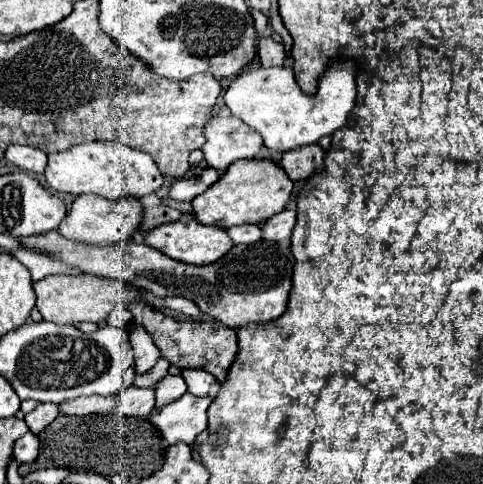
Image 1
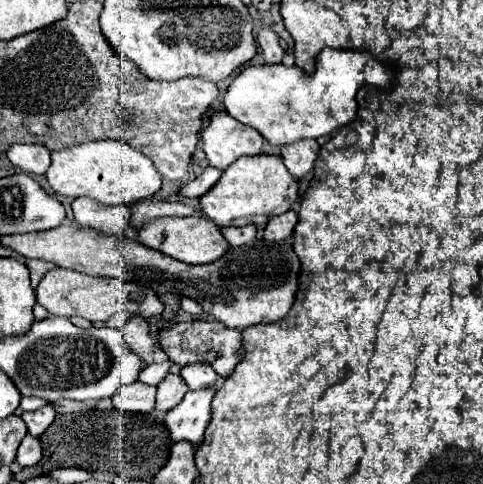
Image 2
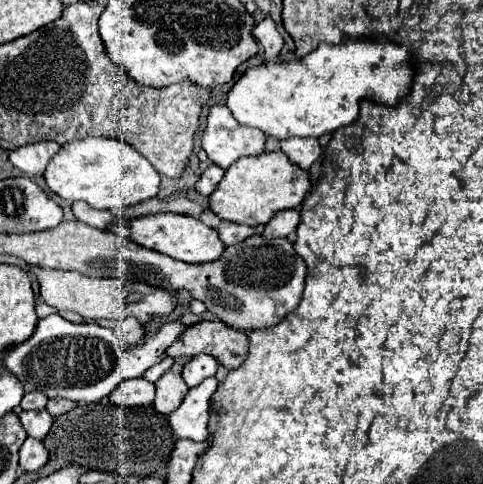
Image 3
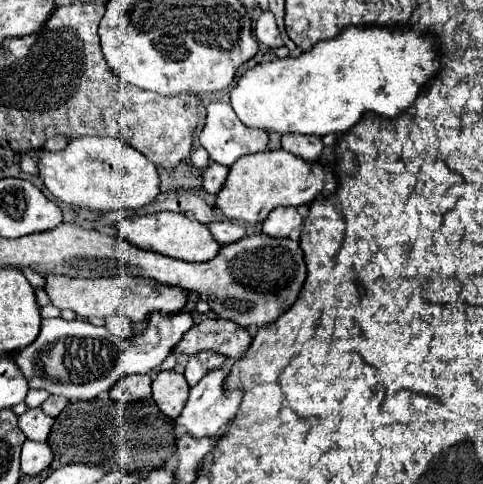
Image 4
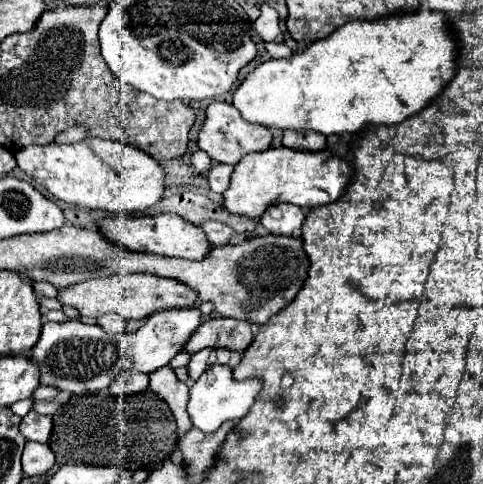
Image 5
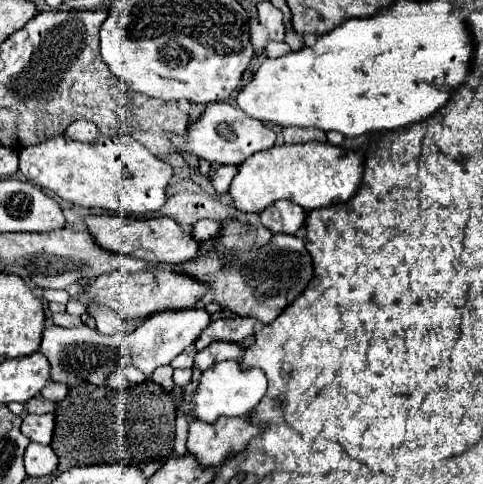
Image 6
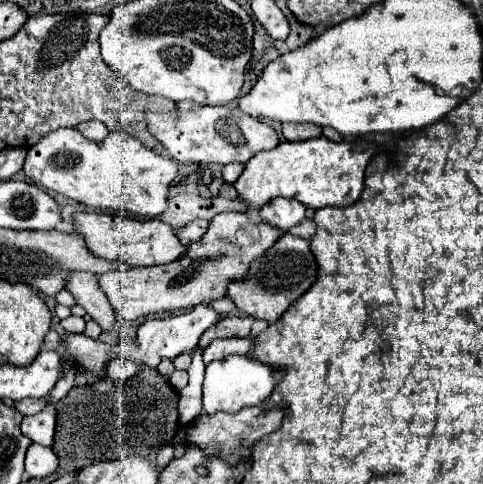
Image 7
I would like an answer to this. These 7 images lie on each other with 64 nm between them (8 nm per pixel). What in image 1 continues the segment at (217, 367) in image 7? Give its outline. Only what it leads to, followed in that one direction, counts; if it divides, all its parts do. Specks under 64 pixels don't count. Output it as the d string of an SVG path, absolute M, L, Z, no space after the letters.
M186 392L180 400L156 410L156 414L152 414L150 420L162 432L168 444L176 442L194 444L196 436L208 426L206 410L210 402L212 402L210 396L198 398Z

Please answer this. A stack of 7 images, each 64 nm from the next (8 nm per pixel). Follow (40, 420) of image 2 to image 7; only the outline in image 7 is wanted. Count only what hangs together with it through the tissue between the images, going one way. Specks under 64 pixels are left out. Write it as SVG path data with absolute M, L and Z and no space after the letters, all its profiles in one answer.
M46 404L46 408L34 416L22 420L22 434L32 442L50 448L56 432L56 406Z

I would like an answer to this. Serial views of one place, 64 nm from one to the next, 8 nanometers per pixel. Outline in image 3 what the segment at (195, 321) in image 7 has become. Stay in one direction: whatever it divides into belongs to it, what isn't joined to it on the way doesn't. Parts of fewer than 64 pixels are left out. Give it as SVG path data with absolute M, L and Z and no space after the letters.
M58 314L38 322L36 332L24 344L10 348L2 364L14 372L24 384L26 392L40 390L48 398L66 398L72 402L92 404L110 396L114 388L126 378L144 376L144 372L158 364L168 346L172 346L188 326L180 320L166 320L156 334L146 334L142 344L122 346L122 340L98 324L74 324Z

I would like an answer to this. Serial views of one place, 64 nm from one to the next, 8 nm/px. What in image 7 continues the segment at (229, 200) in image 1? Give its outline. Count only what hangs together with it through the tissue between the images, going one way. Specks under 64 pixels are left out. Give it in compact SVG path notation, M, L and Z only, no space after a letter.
M324 136L304 142L282 142L272 150L256 154L246 162L242 176L234 182L240 198L262 208L268 200L284 196L302 202L306 208L320 210L326 206L350 206L364 190L364 172L374 156L384 150L366 140L342 140L332 142Z

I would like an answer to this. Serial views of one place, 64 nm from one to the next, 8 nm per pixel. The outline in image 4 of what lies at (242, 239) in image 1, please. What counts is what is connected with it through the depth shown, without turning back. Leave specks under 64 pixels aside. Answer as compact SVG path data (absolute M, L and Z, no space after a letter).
M210 222L208 224L208 230L212 232L214 240L224 246L224 244L232 244L236 240L240 240L246 230L240 226L240 224L232 224L232 222Z

